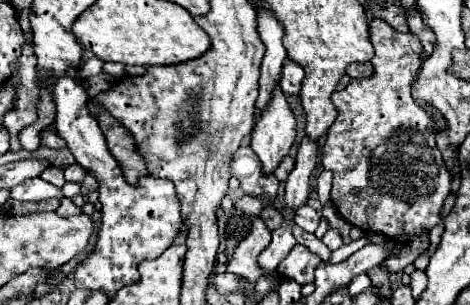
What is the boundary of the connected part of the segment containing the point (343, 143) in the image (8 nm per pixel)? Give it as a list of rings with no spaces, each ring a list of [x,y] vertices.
[[[383,20],[371,22],[371,44],[375,56],[371,58],[373,76],[351,80],[351,84],[331,96],[337,108],[337,120],[327,132],[327,140],[321,150],[321,164],[333,172],[331,202],[339,214],[361,228],[363,232],[375,232],[383,236],[425,236],[433,226],[441,222],[441,208],[451,192],[451,174],[445,166],[443,154],[437,148],[437,130],[445,126],[445,120],[435,108],[417,104],[411,96],[411,84],[417,78],[421,66],[423,46],[411,32],[403,34],[391,28]]]

